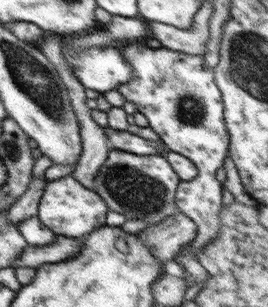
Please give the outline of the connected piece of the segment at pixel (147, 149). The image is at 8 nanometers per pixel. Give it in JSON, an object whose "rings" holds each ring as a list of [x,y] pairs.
{"rings":[[[107,126],[105,135],[109,139],[110,148],[123,149],[125,152],[131,154],[138,154],[139,156],[165,156],[169,151],[167,145],[163,141],[151,141],[141,138],[141,136],[133,134],[128,130],[115,130]]]}

